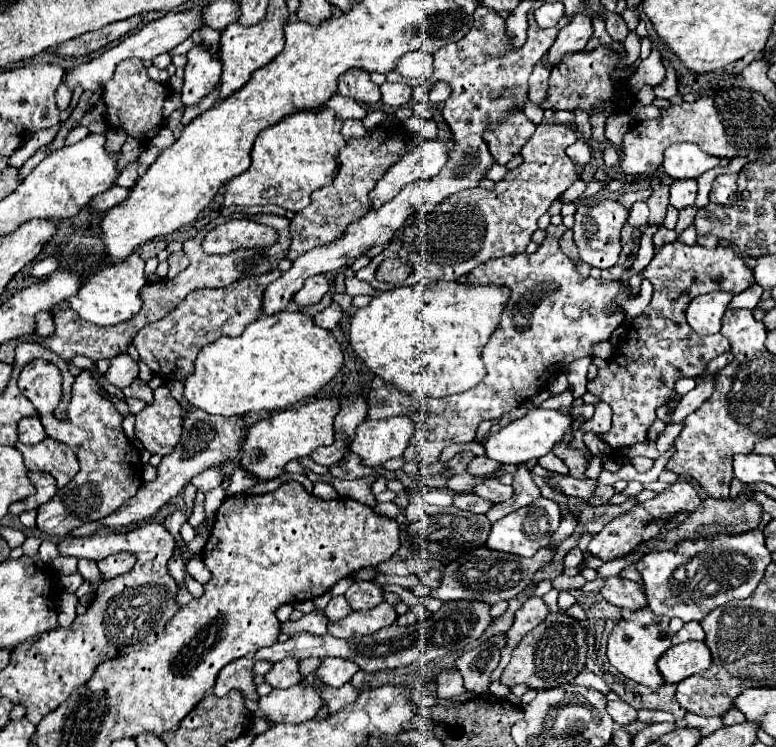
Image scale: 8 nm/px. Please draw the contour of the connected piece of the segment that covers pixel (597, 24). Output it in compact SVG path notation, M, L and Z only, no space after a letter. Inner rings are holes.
M595 16L595 18L593 18L593 36L591 36L591 40L587 42L585 50L589 52L589 50L593 50L593 48L597 48L597 46L607 46L607 44L611 44L611 42L613 42L613 40L611 40L611 36L605 32L605 22L603 22L603 18Z

